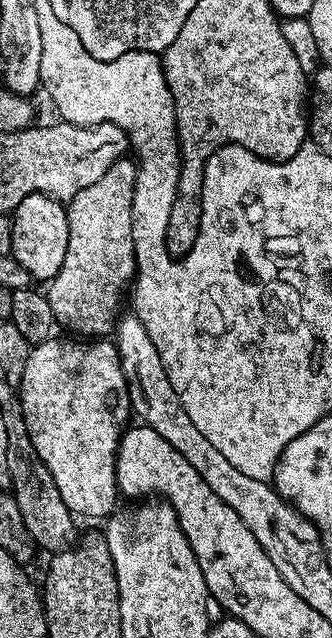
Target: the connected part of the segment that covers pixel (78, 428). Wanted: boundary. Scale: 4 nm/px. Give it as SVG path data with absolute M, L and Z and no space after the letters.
M54 336L38 346L32 347L23 368L19 397L23 408L23 420L39 460L51 472L63 504L67 504L70 514L85 518L105 520L118 509L117 450L121 447L123 425L131 418L129 389L124 379L119 352L109 340L69 340L60 342Z

